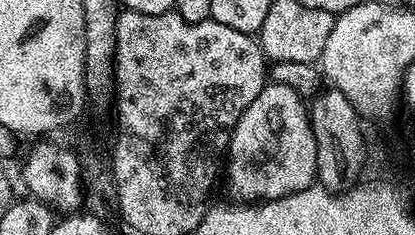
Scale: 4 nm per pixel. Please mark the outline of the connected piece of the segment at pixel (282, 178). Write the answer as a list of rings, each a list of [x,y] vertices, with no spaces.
[[[270,81],[247,104],[229,136],[227,174],[229,190],[241,204],[279,200],[314,185],[317,177],[317,141],[309,123],[306,99]]]

